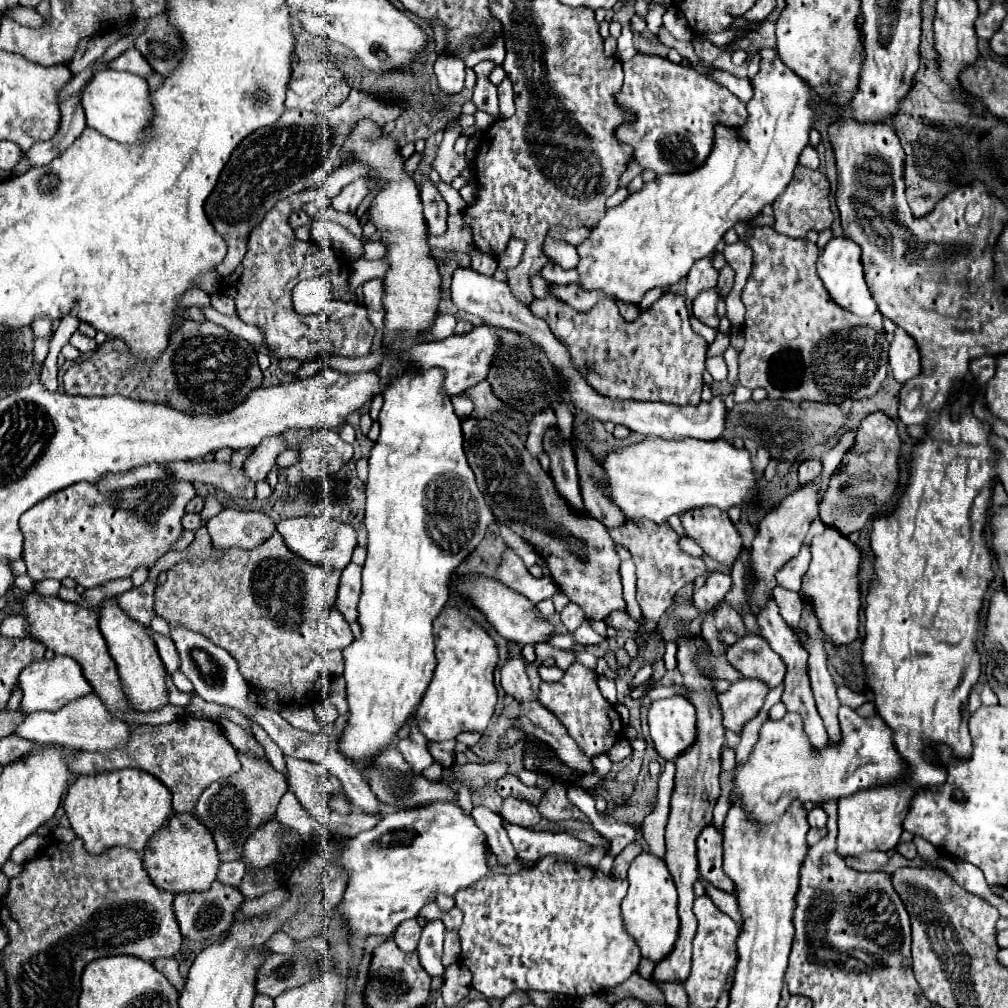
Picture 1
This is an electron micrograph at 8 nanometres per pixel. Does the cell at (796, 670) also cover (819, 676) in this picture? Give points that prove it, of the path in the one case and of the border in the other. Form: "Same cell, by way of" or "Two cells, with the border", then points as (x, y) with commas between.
Two cells, with the border (805, 646), (805, 650), (809, 655), (807, 670), (816, 709), (819, 711), (820, 717), (824, 722), (824, 727), (828, 732), (828, 739), (830, 741)

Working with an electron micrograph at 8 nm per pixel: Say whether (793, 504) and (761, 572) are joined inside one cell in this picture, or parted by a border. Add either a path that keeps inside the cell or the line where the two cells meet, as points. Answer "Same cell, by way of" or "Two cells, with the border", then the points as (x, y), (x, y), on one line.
Same cell, by way of (769, 570)

